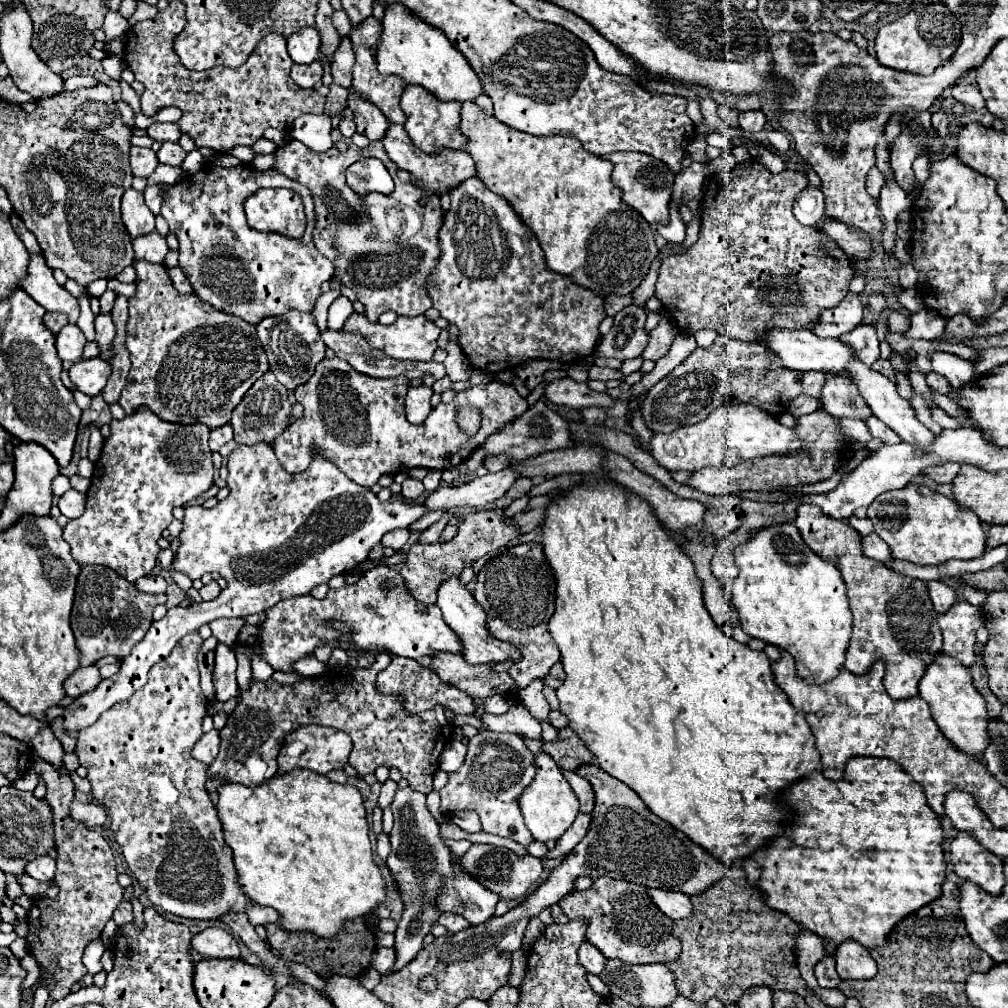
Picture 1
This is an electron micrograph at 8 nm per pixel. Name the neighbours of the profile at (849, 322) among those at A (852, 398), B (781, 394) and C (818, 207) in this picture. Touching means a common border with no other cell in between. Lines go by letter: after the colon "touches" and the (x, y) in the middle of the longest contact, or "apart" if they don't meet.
A: apart
B: apart
C: apart

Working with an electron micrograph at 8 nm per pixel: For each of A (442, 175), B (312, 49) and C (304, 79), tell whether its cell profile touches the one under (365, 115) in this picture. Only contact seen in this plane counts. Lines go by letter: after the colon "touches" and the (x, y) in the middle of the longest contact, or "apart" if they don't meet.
A: touches (385, 132)
B: apart
C: apart

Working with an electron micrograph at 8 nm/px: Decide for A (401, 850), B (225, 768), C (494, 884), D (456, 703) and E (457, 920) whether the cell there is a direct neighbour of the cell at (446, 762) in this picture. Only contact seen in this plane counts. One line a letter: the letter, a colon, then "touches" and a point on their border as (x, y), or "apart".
A: apart
B: touches (442, 751)
C: apart
D: apart
E: apart

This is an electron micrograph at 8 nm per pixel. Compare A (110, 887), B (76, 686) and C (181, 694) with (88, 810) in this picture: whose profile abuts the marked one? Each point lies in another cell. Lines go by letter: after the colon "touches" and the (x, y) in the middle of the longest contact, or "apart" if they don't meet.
A: touches (79, 820)
B: apart
C: touches (105, 807)

